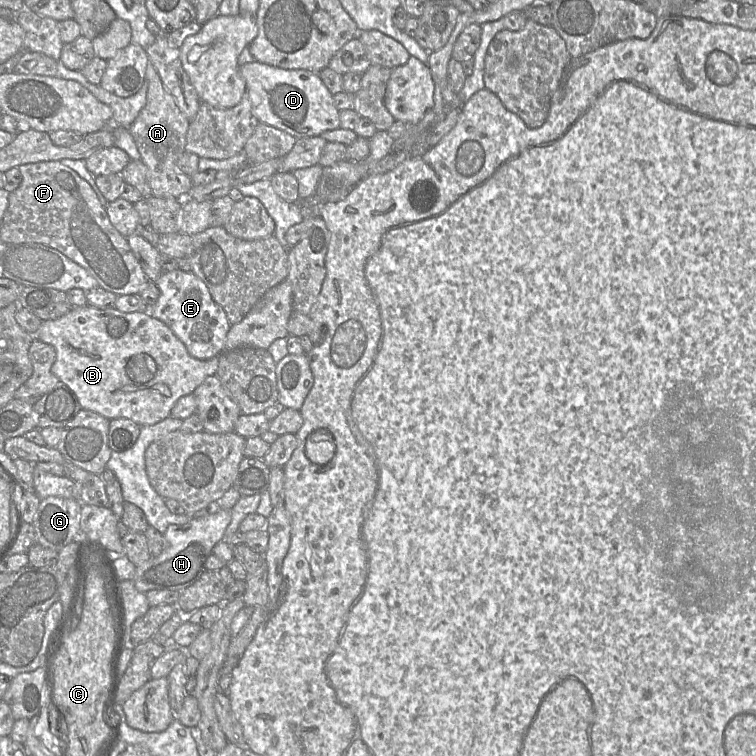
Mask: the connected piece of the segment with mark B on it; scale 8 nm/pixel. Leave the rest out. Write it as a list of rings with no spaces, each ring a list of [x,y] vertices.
[[[73,307],[58,319],[42,321],[33,336],[55,348],[56,360],[51,371],[75,393],[82,409],[96,412],[109,420],[128,418],[139,426],[154,425],[170,416],[179,398],[193,393],[207,377],[216,375],[219,357],[208,360],[192,357],[164,322],[147,313],[148,310],[125,313],[115,307]]]

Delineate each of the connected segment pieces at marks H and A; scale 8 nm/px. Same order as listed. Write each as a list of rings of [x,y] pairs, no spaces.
[[[220,510],[208,515],[193,515],[185,524],[169,525],[164,533],[166,547],[162,553],[136,567],[136,589],[142,593],[151,590],[182,592],[194,584],[207,570],[206,560],[214,546],[225,540],[225,531],[232,517],[231,512],[232,510]]]
[[[150,61],[147,65],[146,77],[149,80],[146,104],[129,127],[130,134],[141,155],[141,161],[148,169],[148,181],[153,196],[188,198],[193,188],[191,177],[179,169],[177,161],[186,151],[189,120],[181,113],[174,97],[164,87],[158,72]]]

